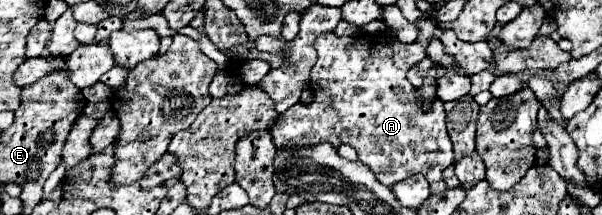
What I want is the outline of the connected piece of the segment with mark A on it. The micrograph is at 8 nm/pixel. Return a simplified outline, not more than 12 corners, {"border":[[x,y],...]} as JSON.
{"border":[[318,35],[314,101],[272,127],[276,147],[348,143],[384,185],[454,163],[444,103],[422,111],[410,45]]}

